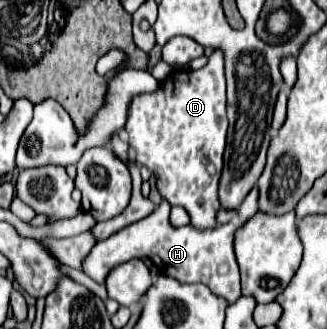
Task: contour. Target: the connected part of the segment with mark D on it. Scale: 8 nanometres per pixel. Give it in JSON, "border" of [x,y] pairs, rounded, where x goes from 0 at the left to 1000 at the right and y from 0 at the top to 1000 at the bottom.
{"border":[[[654,158],[642,188],[612,213],[550,207],[520,219],[520,231],[489,255],[477,280],[422,286],[398,304],[385,401],[398,419],[398,444],[416,462],[416,492],[434,492],[471,535],[477,571],[489,596],[520,614],[520,626],[557,626],[581,650],[581,681],[606,699],[642,699],[667,687],[661,650],[679,632],[667,608],[667,553],[685,498],[685,450],[691,450],[691,237],[685,237],[685,170],[679,158]]]}

